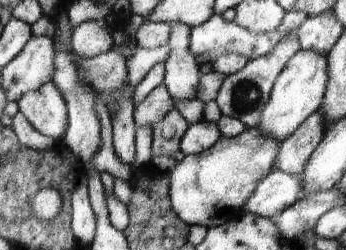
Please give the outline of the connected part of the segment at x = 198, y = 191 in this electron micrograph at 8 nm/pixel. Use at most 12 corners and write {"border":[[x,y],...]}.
{"border":[[256,127],[168,172],[171,208],[205,229],[241,216],[280,142]]}

